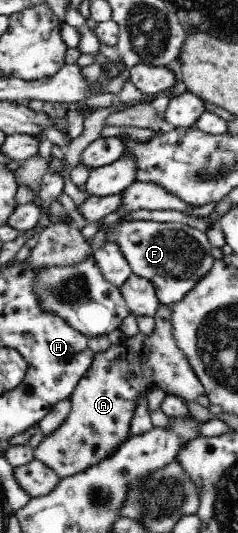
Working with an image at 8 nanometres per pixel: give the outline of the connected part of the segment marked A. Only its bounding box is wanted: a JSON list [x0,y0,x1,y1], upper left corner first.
[33,305,205,478]

